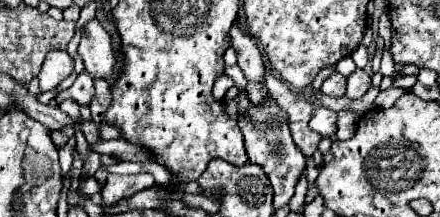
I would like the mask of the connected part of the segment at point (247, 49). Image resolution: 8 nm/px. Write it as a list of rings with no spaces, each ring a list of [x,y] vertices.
[[[238,23],[232,25],[230,37],[232,37],[232,47],[238,53],[238,67],[244,71],[246,79],[262,83],[264,61],[262,61],[262,55],[260,55],[256,41],[248,33],[244,33]]]

